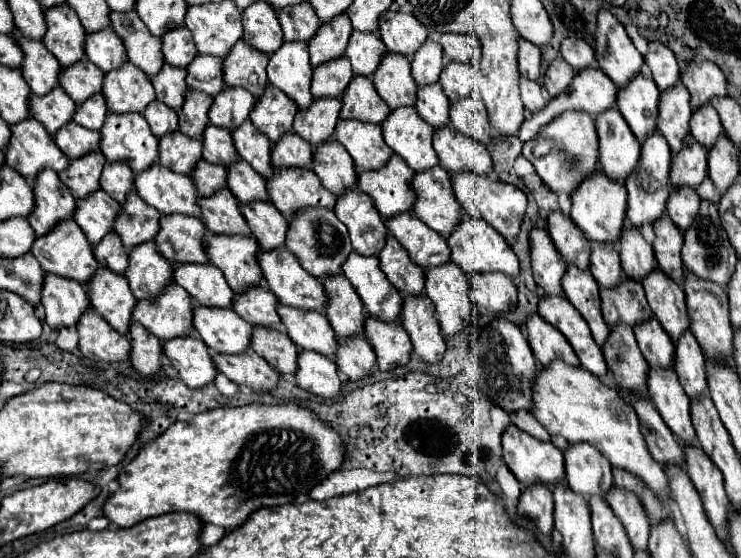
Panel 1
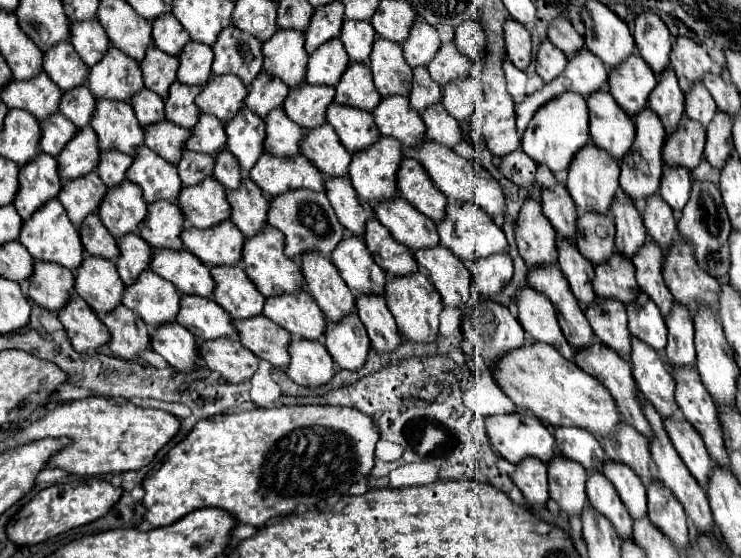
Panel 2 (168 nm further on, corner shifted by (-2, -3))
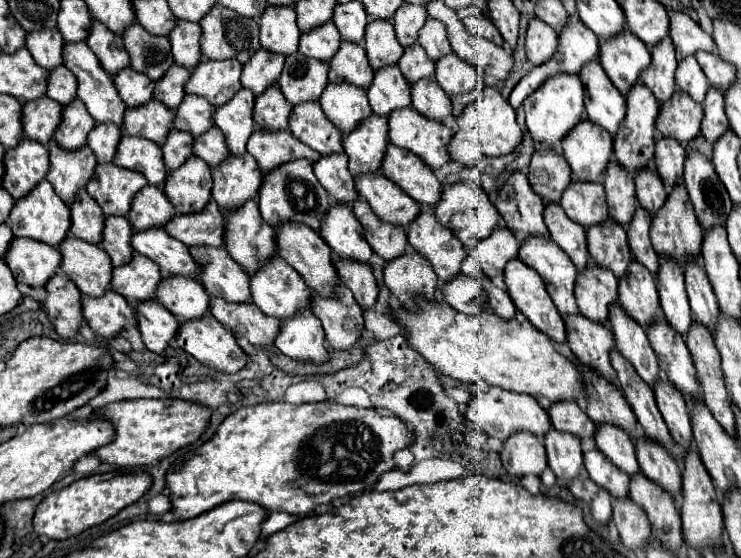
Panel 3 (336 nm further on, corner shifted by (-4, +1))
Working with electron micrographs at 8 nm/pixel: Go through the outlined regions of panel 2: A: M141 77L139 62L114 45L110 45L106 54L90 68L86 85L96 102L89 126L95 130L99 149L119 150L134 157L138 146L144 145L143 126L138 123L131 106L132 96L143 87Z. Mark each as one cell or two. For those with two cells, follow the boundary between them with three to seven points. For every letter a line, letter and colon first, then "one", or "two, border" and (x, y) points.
A: two, border (95, 98), (108, 97), (110, 99), (130, 101)

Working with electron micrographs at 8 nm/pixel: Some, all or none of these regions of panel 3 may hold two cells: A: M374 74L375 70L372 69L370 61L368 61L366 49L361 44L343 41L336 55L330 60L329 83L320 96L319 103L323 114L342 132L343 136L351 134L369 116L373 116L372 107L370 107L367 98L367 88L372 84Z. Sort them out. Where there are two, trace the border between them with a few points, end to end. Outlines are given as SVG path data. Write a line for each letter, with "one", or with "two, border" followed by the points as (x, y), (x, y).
A: two, border (329, 83), (351, 83), (366, 90)

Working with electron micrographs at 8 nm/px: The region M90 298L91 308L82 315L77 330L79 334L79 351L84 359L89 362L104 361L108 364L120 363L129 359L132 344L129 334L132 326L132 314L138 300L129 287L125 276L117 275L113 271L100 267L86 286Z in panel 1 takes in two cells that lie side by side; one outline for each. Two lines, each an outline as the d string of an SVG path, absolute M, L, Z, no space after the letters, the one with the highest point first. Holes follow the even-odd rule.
M100 267L86 286L91 308L102 315L113 330L120 335L129 336L132 326L132 314L138 300L129 287L125 276Z
M94 308L82 315L79 325L79 351L89 362L104 361L108 364L129 359L132 344L129 336L113 330L109 323Z

